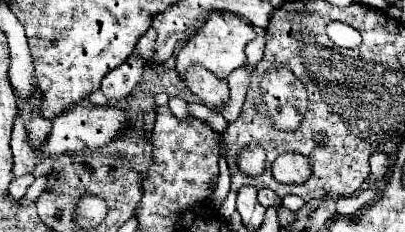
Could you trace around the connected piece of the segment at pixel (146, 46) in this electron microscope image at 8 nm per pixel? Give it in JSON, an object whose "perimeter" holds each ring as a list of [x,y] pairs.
{"perimeter":[[[149,28],[141,38],[139,38],[139,42],[137,42],[137,52],[141,54],[141,56],[151,56],[153,54],[153,44],[155,44],[155,38],[157,38],[157,32],[153,30],[153,28]]]}

